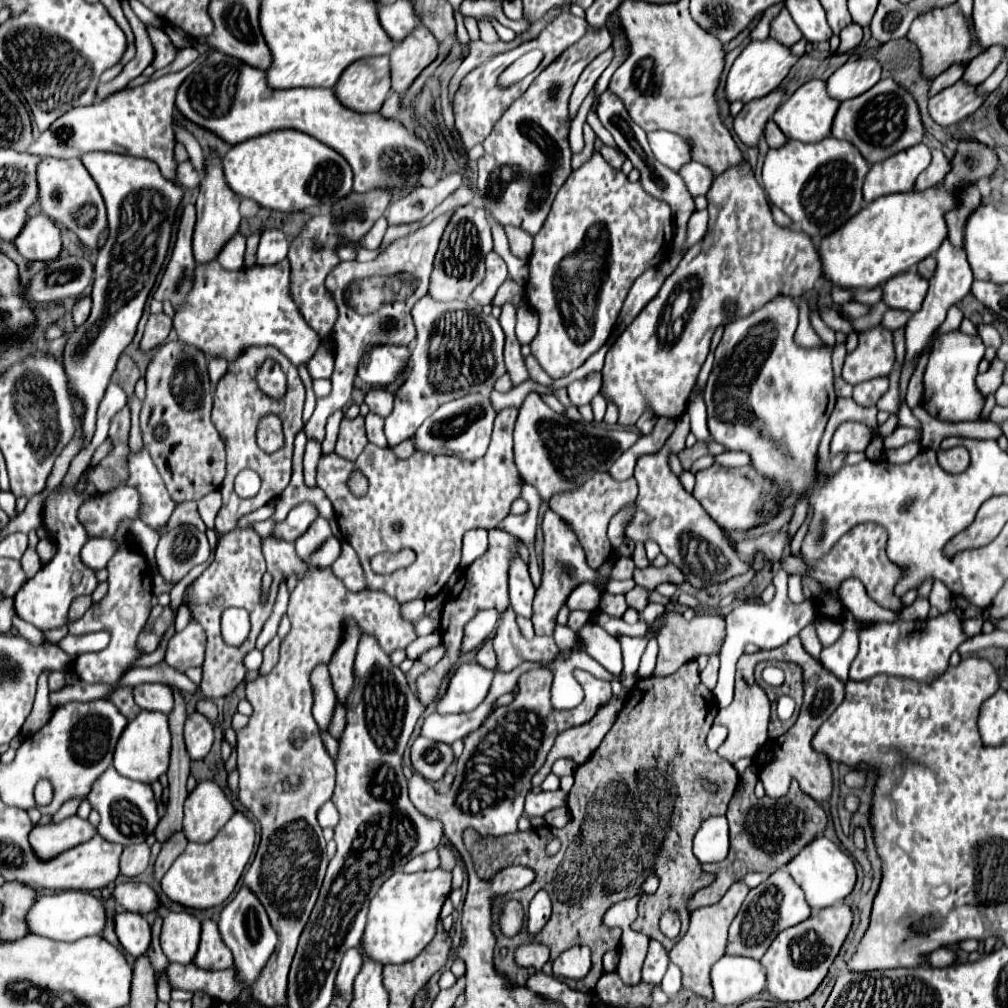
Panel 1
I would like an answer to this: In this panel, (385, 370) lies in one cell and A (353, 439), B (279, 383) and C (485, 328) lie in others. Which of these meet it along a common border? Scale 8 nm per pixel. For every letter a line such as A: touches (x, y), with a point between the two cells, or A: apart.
A: apart
B: apart
C: touches (408, 358)

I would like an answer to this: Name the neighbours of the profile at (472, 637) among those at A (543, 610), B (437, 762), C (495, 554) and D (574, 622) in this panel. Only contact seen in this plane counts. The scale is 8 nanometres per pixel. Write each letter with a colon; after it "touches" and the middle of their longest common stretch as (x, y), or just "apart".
A: apart
B: apart
C: touches (473, 619)
D: apart

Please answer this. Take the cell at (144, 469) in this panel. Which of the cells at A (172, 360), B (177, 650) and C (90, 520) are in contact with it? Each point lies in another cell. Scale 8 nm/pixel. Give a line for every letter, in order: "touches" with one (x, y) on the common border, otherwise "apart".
A: touches (160, 474)
B: apart
C: touches (138, 498)

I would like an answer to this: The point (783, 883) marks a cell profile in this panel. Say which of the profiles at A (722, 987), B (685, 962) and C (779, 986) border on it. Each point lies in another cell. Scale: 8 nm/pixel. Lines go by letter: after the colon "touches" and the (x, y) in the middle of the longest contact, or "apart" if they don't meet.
A: touches (743, 956)
B: touches (731, 922)
C: touches (783, 930)

